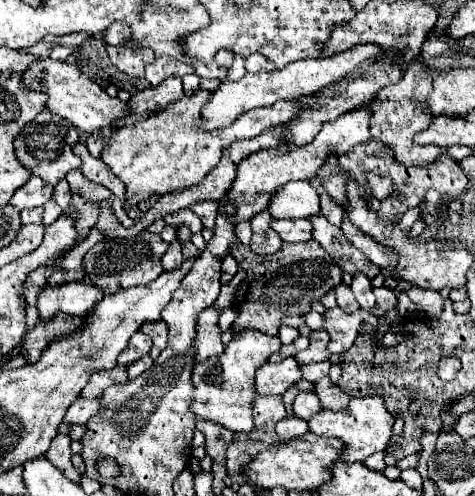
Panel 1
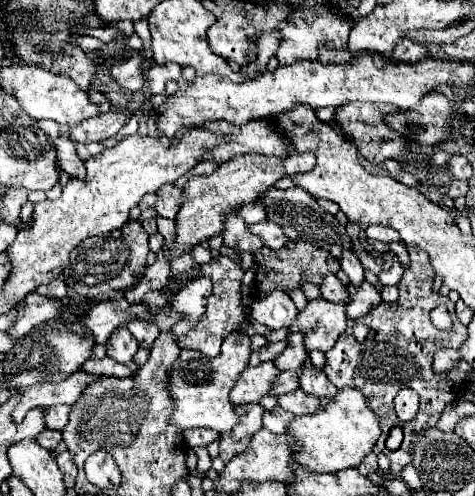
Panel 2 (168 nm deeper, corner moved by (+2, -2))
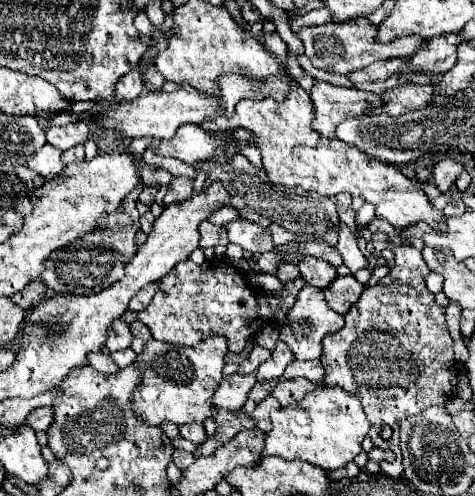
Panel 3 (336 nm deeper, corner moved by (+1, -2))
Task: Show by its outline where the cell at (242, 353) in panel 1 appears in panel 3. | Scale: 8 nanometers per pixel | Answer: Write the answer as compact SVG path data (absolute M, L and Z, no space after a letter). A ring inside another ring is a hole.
M211 336L195 348L151 340L135 360L143 370L147 366L143 384L133 394L135 412L151 426L159 426L161 422L173 422L177 426L191 422L203 424L207 418L213 418L213 394L223 378L227 354L229 348L223 336Z

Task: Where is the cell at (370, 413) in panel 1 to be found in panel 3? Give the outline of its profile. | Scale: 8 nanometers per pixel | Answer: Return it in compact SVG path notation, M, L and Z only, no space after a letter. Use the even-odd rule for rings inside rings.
M331 386L315 388L299 404L291 404L287 408L281 408L279 412L273 412L271 422L273 422L273 430L267 432L267 436L265 436L263 456L281 456L285 460L297 460L299 458L303 462L325 468L329 472L333 472L337 468L343 468L345 464L353 462L353 458L361 452L361 442L369 434L369 428L371 428L365 412L361 408L361 400L355 394L345 392L339 386L335 386L335 388L331 388Z

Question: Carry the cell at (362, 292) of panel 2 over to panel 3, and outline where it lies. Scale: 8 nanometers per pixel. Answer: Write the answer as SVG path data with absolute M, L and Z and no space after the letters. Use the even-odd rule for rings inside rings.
M349 274L349 276L337 276L335 284L331 284L331 288L325 288L323 292L325 292L331 308L335 308L335 312L339 312L339 314L345 314L351 310L353 304L357 304L363 290L365 290L365 286Z

